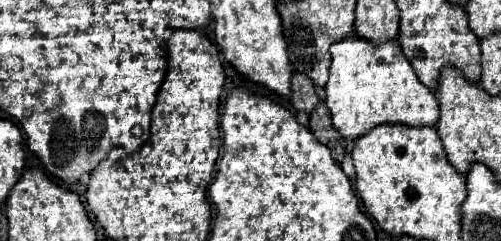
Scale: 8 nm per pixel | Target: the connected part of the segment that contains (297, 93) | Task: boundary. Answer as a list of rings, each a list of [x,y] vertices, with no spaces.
[[[295,72],[291,78],[291,102],[295,110],[303,110],[303,112],[311,112],[319,102],[313,82],[307,80],[301,72]]]

